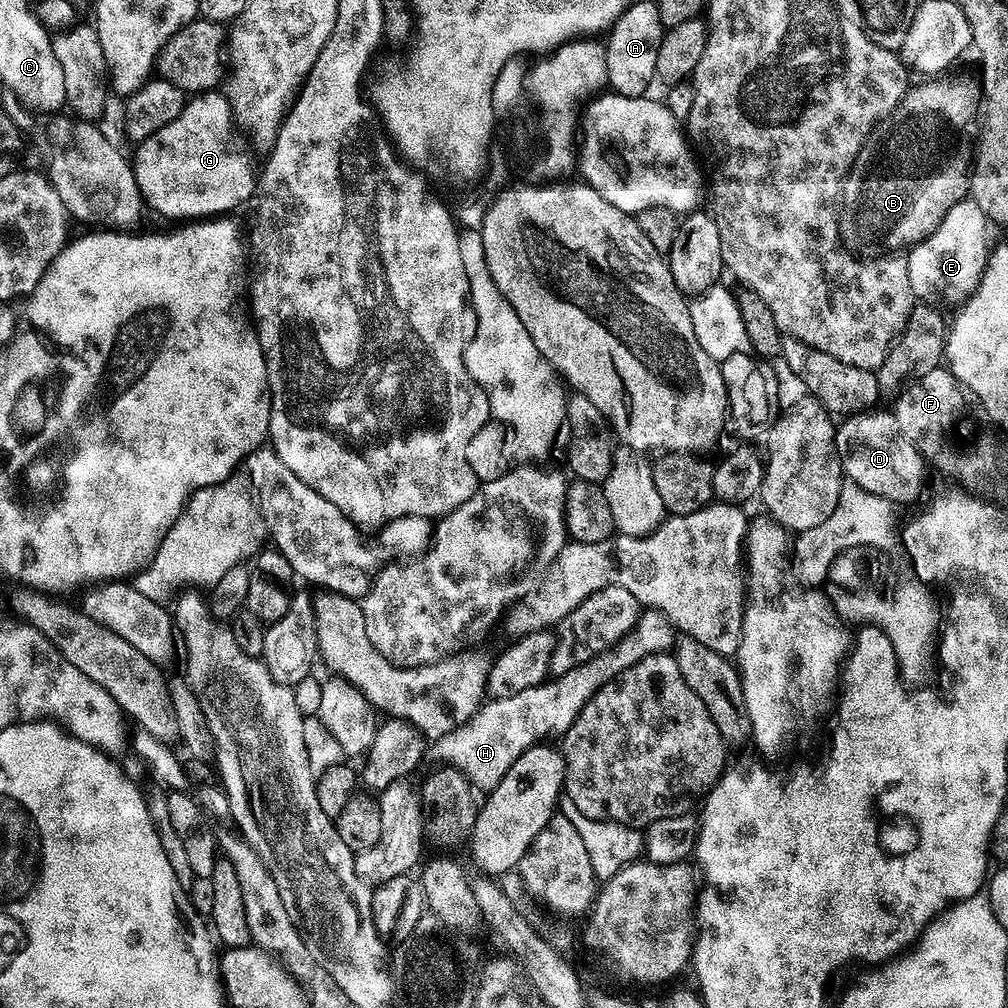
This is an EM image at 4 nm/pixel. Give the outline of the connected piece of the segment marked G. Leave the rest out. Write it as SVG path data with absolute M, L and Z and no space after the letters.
M213 90L211 92L202 92L193 95L191 99L185 103L182 114L178 114L178 118L174 118L174 122L170 122L167 126L162 126L162 130L158 130L158 134L150 134L150 138L139 141L136 152L136 160L134 156L134 167L136 169L136 181L138 182L138 190L143 197L145 205L149 209L151 207L160 216L169 216L172 220L180 220L179 222L192 222L197 218L216 218L219 212L230 212L232 214L235 208L240 208L244 203L251 201L256 195L256 185L258 183L258 168L252 165L252 156L248 153L248 148L244 145L244 140L240 136L236 136L238 123L236 115L232 112L232 107L228 101L227 95L223 91Z

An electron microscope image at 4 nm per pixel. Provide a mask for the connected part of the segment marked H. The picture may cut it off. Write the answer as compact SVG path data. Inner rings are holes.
M645 611L635 628L614 647L577 663L568 672L559 673L555 677L557 680L549 678L543 684L530 686L530 690L518 690L512 696L498 696L481 704L472 719L435 741L436 756L440 759L437 761L462 770L473 785L495 787L506 770L510 770L512 763L527 748L552 738L548 736L563 737L570 730L574 718L578 718L582 706L594 698L603 684L650 654L668 652L673 644L672 623L660 612Z

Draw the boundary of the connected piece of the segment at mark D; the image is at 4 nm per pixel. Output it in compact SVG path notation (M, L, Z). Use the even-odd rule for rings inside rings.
M878 411L860 412L839 421L836 452L840 456L840 465L844 467L845 477L862 486L862 490L870 490L870 494L878 494L896 506L908 504L920 496L926 461L913 444L902 438L895 411Z

